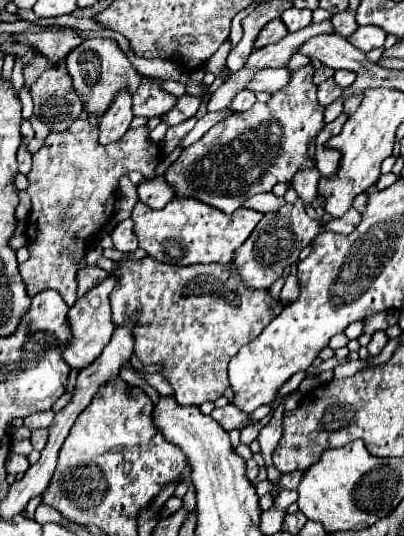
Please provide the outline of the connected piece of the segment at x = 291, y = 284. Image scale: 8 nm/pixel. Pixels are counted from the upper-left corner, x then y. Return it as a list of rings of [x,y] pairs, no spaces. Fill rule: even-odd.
[[[291,270],[291,274],[287,276],[287,280],[285,280],[285,286],[283,286],[283,290],[281,290],[281,302],[283,304],[289,304],[289,302],[295,302],[297,300],[297,296],[299,296],[299,280],[297,280],[297,274],[295,274],[295,270]]]

